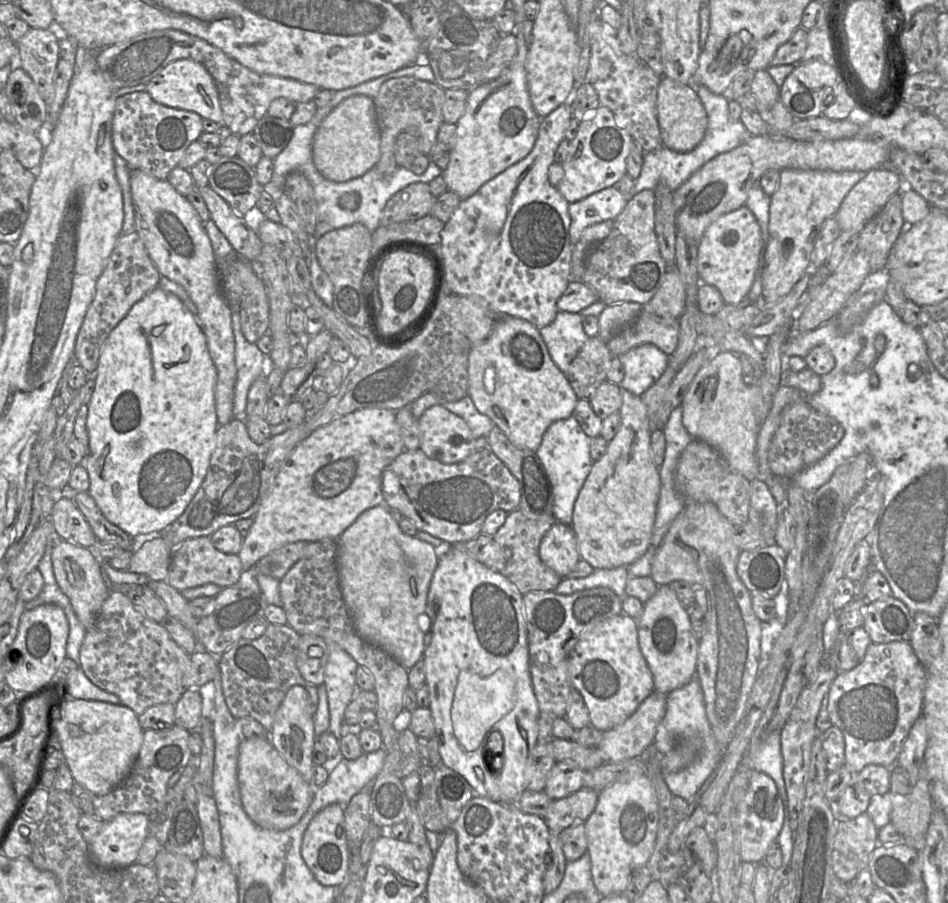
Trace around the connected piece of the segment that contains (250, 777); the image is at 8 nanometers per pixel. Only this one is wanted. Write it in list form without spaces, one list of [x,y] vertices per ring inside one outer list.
[[[242,739],[238,783],[243,809],[257,825],[275,831],[297,824],[312,803],[315,787],[306,782],[273,747],[270,739]]]

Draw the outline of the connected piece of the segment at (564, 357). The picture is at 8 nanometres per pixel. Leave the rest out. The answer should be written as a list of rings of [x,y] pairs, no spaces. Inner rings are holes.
[[[558,311],[549,325],[539,329],[551,359],[565,374],[589,338],[584,332],[582,321],[583,317],[579,313]]]

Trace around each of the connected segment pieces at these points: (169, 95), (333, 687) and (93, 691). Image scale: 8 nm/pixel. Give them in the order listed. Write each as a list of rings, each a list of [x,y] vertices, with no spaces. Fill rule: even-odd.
[[[191,59],[175,60],[146,85],[147,93],[155,102],[172,108],[193,111],[203,119],[223,124],[223,113],[217,86],[213,77],[199,62]]]
[[[328,642],[328,650],[329,650],[329,656],[324,672],[324,685],[327,691],[327,699],[330,715],[329,731],[339,740],[343,735],[351,731],[351,727],[358,727],[358,726],[346,726],[344,724],[345,709],[347,705],[353,700],[358,690],[356,685],[356,670],[358,664],[343,648],[341,648],[334,642]]]
[[[81,667],[73,670],[65,676],[68,685],[70,699],[84,699],[122,704],[121,699],[108,691],[96,686],[85,674]]]

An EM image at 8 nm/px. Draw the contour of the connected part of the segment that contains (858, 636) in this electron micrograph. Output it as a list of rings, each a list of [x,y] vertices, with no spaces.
[[[863,626],[842,631],[839,637],[839,671],[851,670],[861,663],[871,642]]]

